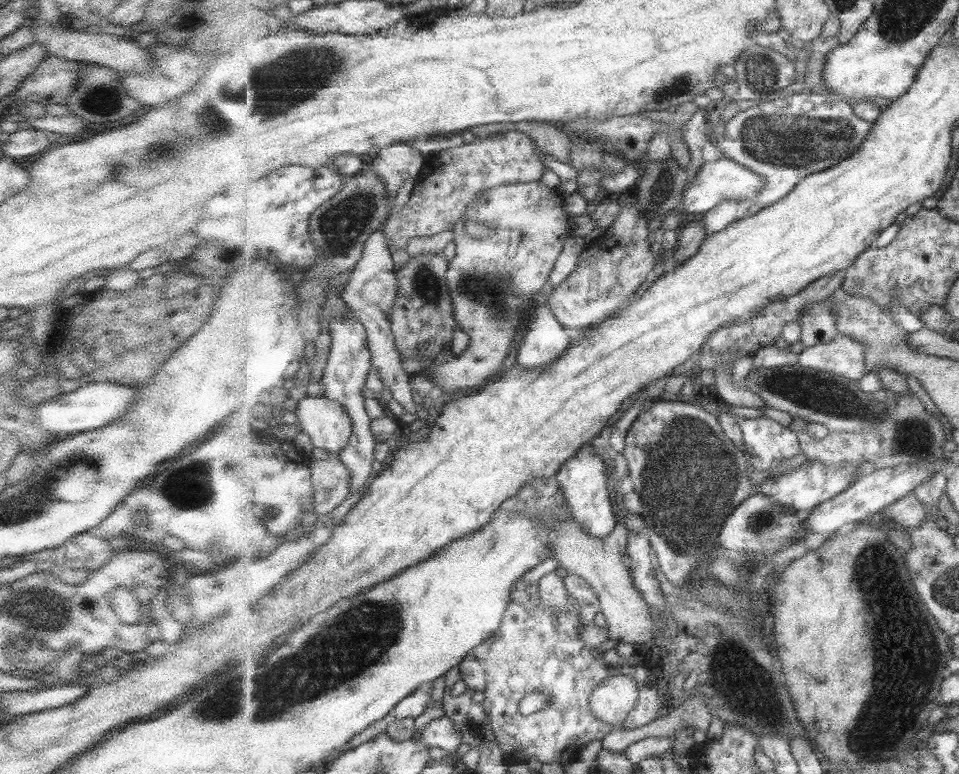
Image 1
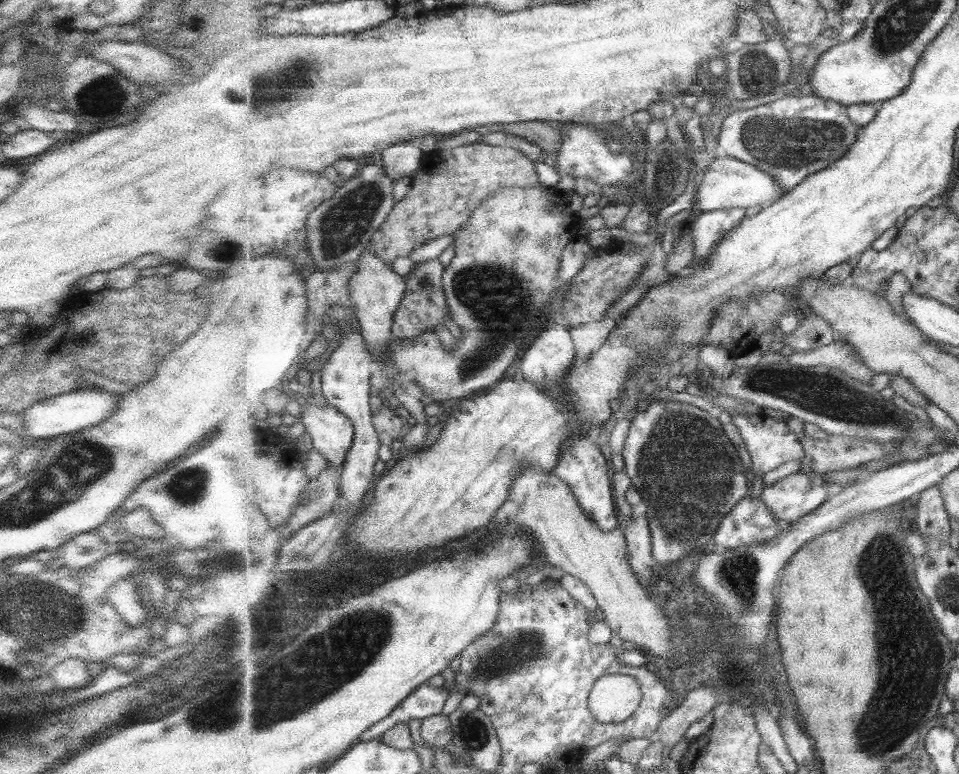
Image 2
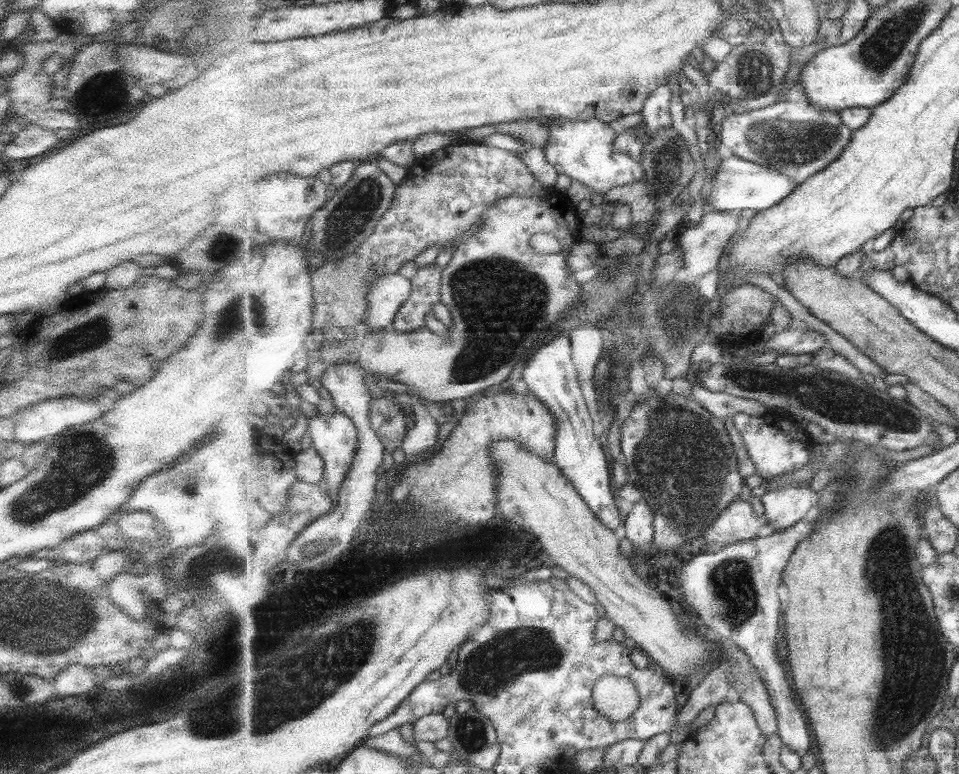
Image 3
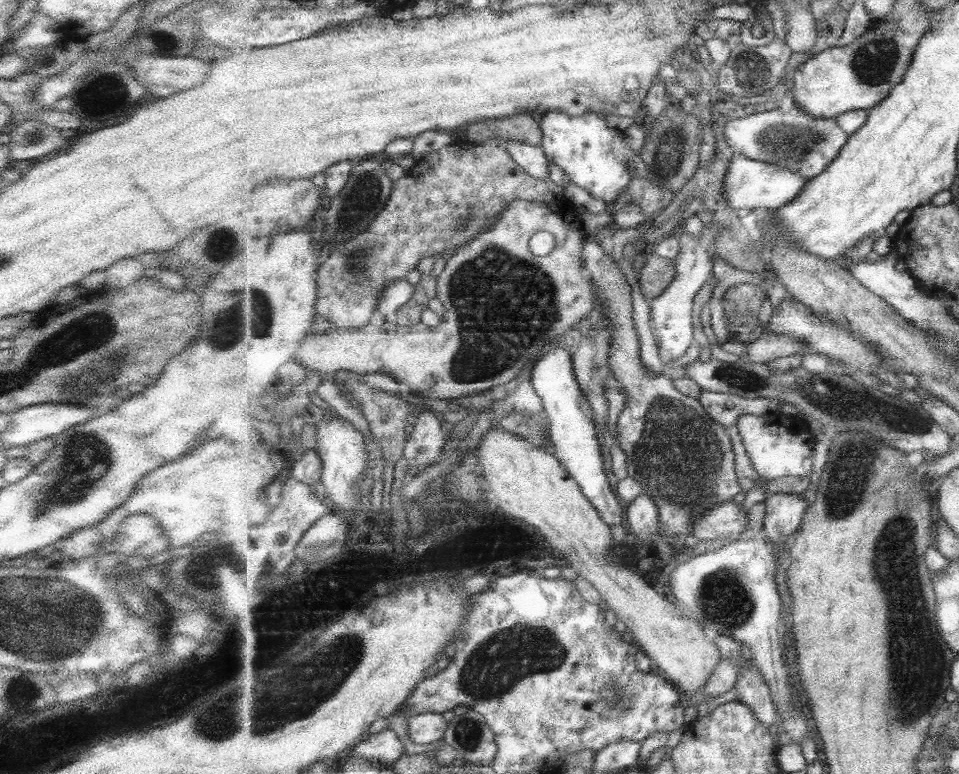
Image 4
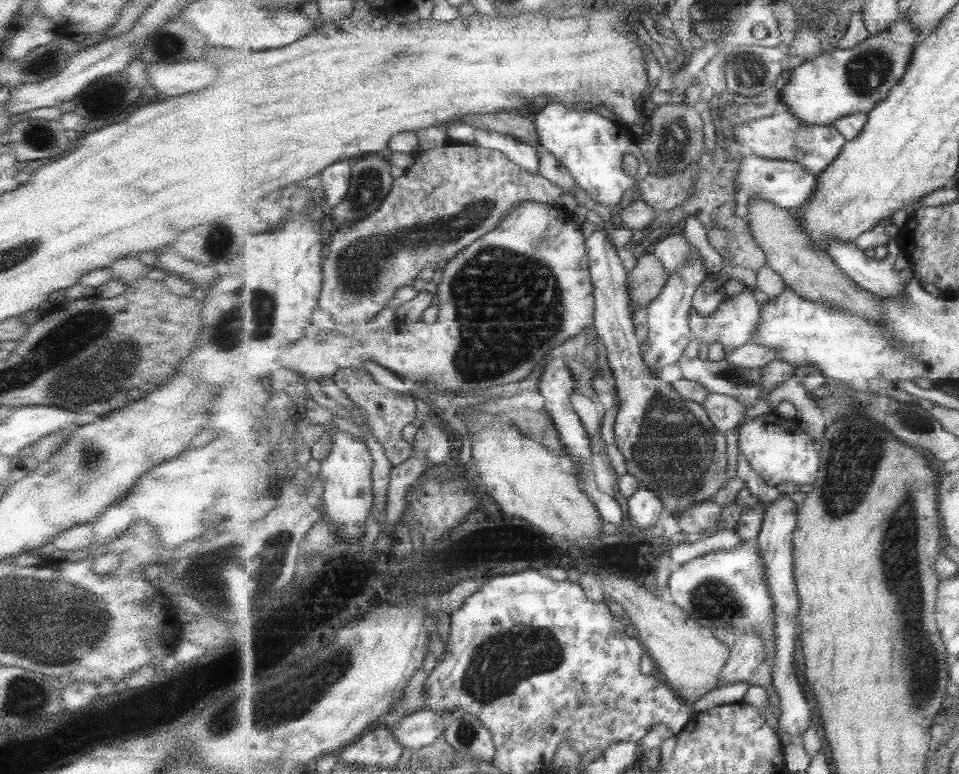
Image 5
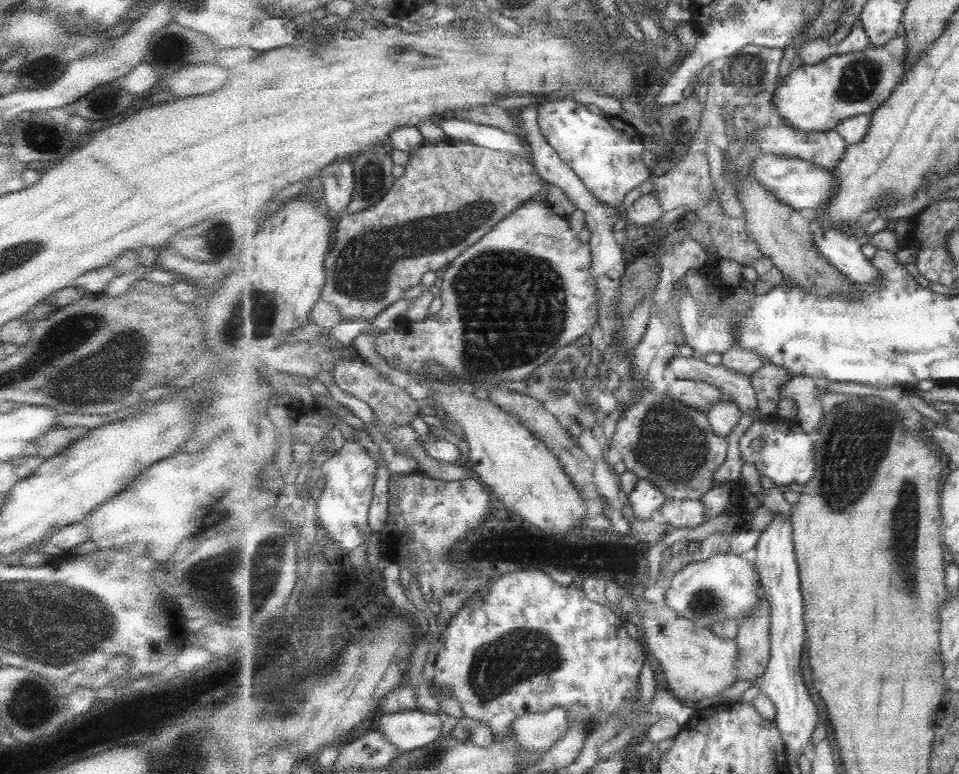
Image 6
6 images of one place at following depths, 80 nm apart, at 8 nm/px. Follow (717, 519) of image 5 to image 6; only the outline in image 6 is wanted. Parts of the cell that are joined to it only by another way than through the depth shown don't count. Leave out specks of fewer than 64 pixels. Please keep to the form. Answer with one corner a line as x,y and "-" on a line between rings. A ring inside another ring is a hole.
668,498
661,512
673,528
697,528
709,520
707,508
702,501

